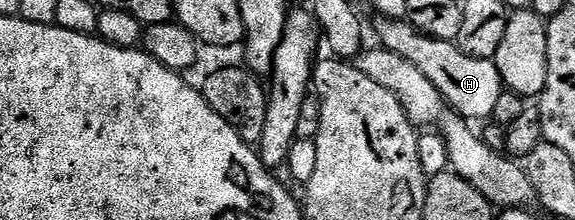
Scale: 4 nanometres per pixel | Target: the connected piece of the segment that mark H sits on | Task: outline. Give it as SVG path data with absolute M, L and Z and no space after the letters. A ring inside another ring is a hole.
M378 17L377 38L382 47L395 56L403 56L410 64L415 64L435 88L445 97L452 109L456 110L462 118L474 120L473 118L492 119L495 112L495 104L503 92L503 83L499 76L499 68L488 58L476 58L467 56L457 45L444 42L438 38L427 36L414 28L408 20L400 18Z

